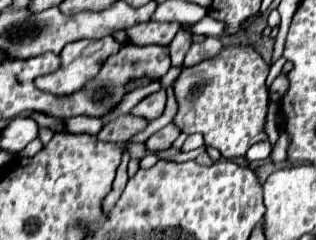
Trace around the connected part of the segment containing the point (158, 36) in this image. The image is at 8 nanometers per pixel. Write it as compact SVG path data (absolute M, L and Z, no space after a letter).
M149 20L149 22L143 22L143 24L135 24L133 28L127 28L127 36L131 38L133 44L139 44L139 46L145 46L145 44L161 44L161 46L167 46L177 30L181 26L177 22L155 22L155 20Z

